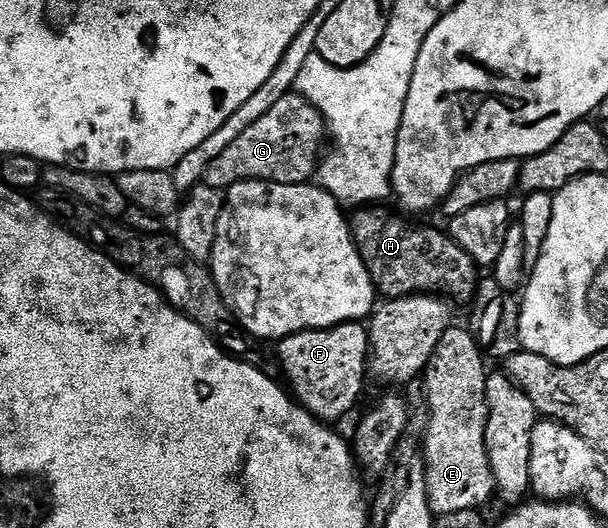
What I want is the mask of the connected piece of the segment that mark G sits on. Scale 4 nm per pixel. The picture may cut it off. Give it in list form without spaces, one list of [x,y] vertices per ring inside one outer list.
[[[291,92],[279,100],[256,124],[252,124],[212,164],[204,175],[205,185],[225,192],[238,182],[275,182],[301,186],[315,177],[320,155],[327,145],[326,121],[303,94]]]

